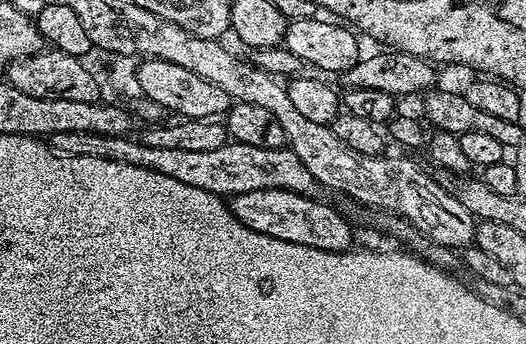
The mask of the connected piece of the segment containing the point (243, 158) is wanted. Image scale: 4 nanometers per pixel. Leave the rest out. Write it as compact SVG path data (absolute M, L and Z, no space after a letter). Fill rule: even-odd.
M54 133L46 137L46 142L55 154L100 157L103 162L136 165L142 170L163 173L166 179L180 181L182 186L204 189L206 194L229 197L257 189L280 188L317 198L322 191L320 184L305 169L300 157L287 146L265 149L245 145L244 142L227 141L224 146L212 149L211 152L186 152L144 146L141 140L132 137L108 137L92 133Z

